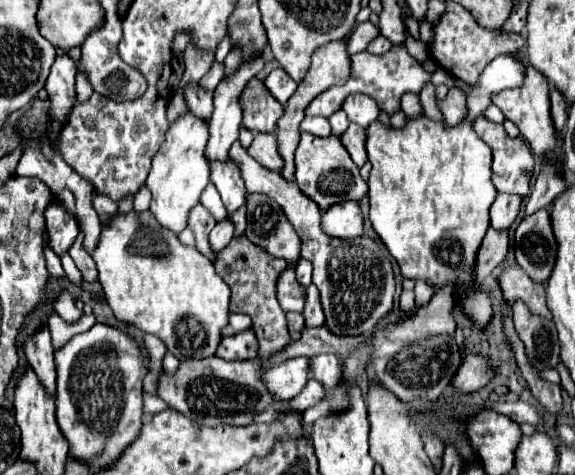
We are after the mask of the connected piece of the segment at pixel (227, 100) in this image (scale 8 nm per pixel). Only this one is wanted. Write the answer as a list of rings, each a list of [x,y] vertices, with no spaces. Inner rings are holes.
[[[262,58],[242,62],[240,70],[236,74],[232,74],[230,78],[222,80],[218,84],[218,88],[214,90],[214,114],[212,114],[212,120],[210,120],[210,140],[208,140],[208,146],[206,146],[208,162],[226,162],[228,160],[228,150],[238,140],[238,130],[242,126],[242,110],[240,110],[240,104],[238,104],[238,96],[244,90],[246,82],[250,78],[254,78],[262,68],[264,68]]]

